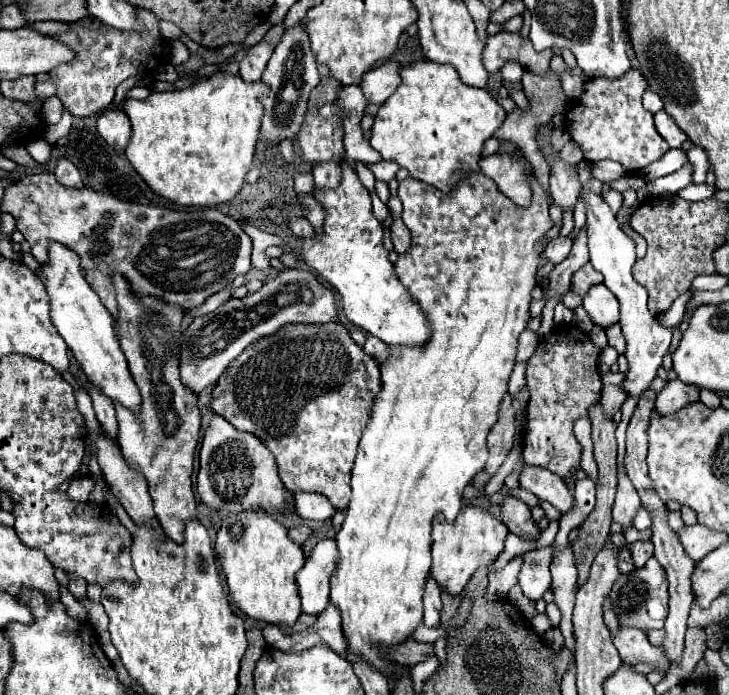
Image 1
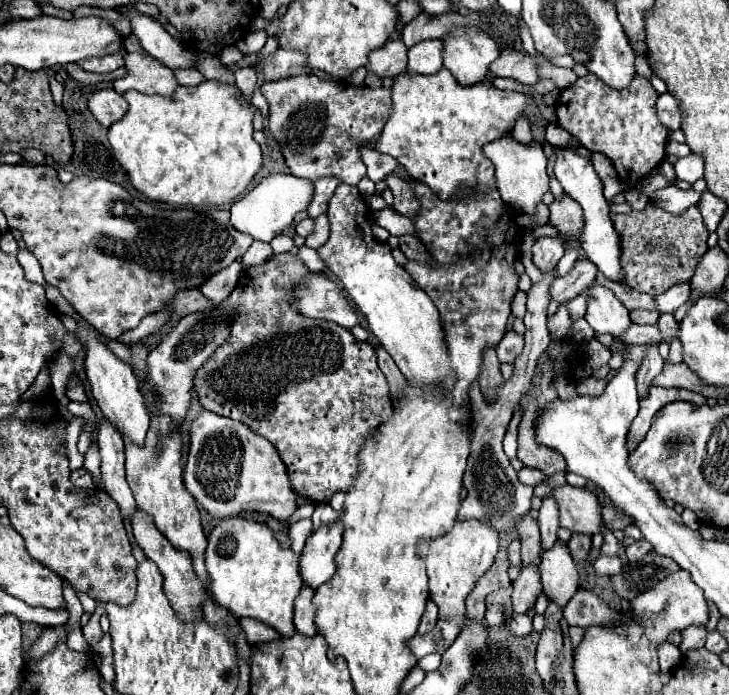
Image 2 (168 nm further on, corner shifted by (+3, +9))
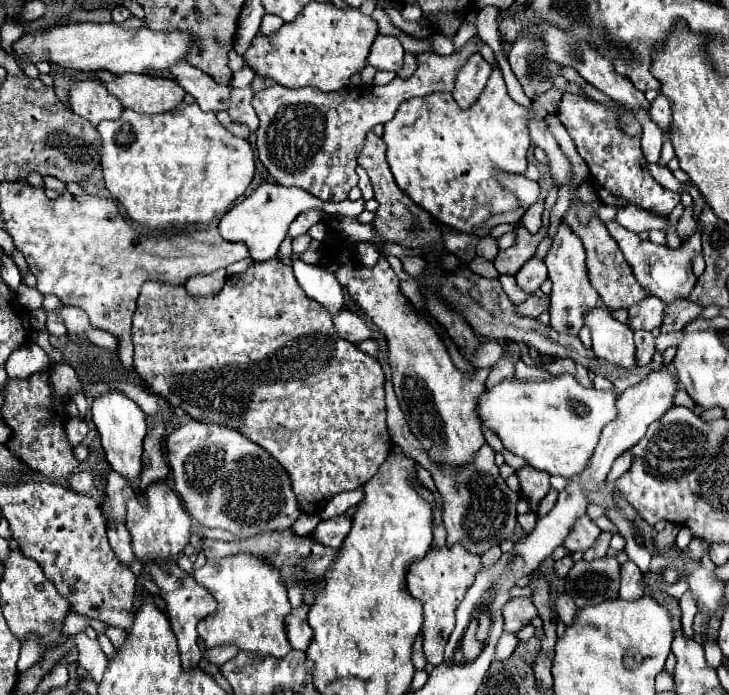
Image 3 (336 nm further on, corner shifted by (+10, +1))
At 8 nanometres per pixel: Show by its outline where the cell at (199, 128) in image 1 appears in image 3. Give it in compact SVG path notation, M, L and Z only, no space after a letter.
M197 103L177 107L161 115L143 115L125 109L121 119L99 123L99 133L103 137L101 147L101 167L105 175L107 191L117 199L131 221L139 223L149 231L183 231L195 223L211 223L227 213L249 187L255 161L251 145L245 139L231 135L217 119L215 113L201 111Z

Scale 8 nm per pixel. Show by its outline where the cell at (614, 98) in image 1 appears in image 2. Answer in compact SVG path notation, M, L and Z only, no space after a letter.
M588 73L574 85L560 91L556 103L558 125L566 129L582 147L592 153L604 153L616 167L620 179L628 185L650 175L666 157L664 145L668 141L668 129L656 117L658 93L650 81L642 75L634 75L626 89L612 89L596 75Z

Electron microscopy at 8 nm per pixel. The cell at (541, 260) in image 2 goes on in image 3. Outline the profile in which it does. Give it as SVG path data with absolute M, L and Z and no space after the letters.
M533 257L531 261L527 261L521 271L515 275L515 281L519 285L519 289L523 289L525 293L533 295L541 283L547 279L547 267L543 261L539 261L537 257Z

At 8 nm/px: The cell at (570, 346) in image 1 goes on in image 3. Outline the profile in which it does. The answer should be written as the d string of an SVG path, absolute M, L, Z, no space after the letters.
M525 465L523 469L517 471L519 483L521 483L521 493L525 495L529 507L533 513L537 513L537 507L541 503L541 499L547 495L547 491L551 489L549 485L549 475L541 473L529 465Z

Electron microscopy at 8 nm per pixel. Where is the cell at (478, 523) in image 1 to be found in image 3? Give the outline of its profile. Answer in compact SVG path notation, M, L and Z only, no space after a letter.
M455 543L451 549L435 549L429 551L421 561L415 561L407 573L407 589L409 593L423 603L425 621L423 621L423 651L431 665L443 663L445 643L455 627L455 609L463 601L467 589L473 585L477 571L481 569L479 555L469 553L461 543Z

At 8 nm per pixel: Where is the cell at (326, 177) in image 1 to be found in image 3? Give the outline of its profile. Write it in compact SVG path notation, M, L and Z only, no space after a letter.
M317 209L305 211L305 213L301 213L301 215L291 223L291 227L289 227L287 235L289 235L291 239L295 239L295 237L299 237L299 235L307 233L307 231L309 231L309 227L313 227L317 221L321 221L321 211L317 211Z

